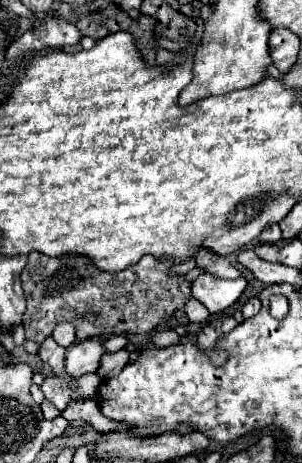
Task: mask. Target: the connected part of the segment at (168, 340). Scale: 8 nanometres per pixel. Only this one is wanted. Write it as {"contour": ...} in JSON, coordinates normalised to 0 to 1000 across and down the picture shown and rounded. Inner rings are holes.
{"contour":[[[540,713],[540,717],[513,717],[507,726],[493,726],[493,739],[507,747],[526,747],[526,752],[546,752],[546,747],[566,747],[566,743],[586,743],[599,730],[586,717],[573,713]]]}

